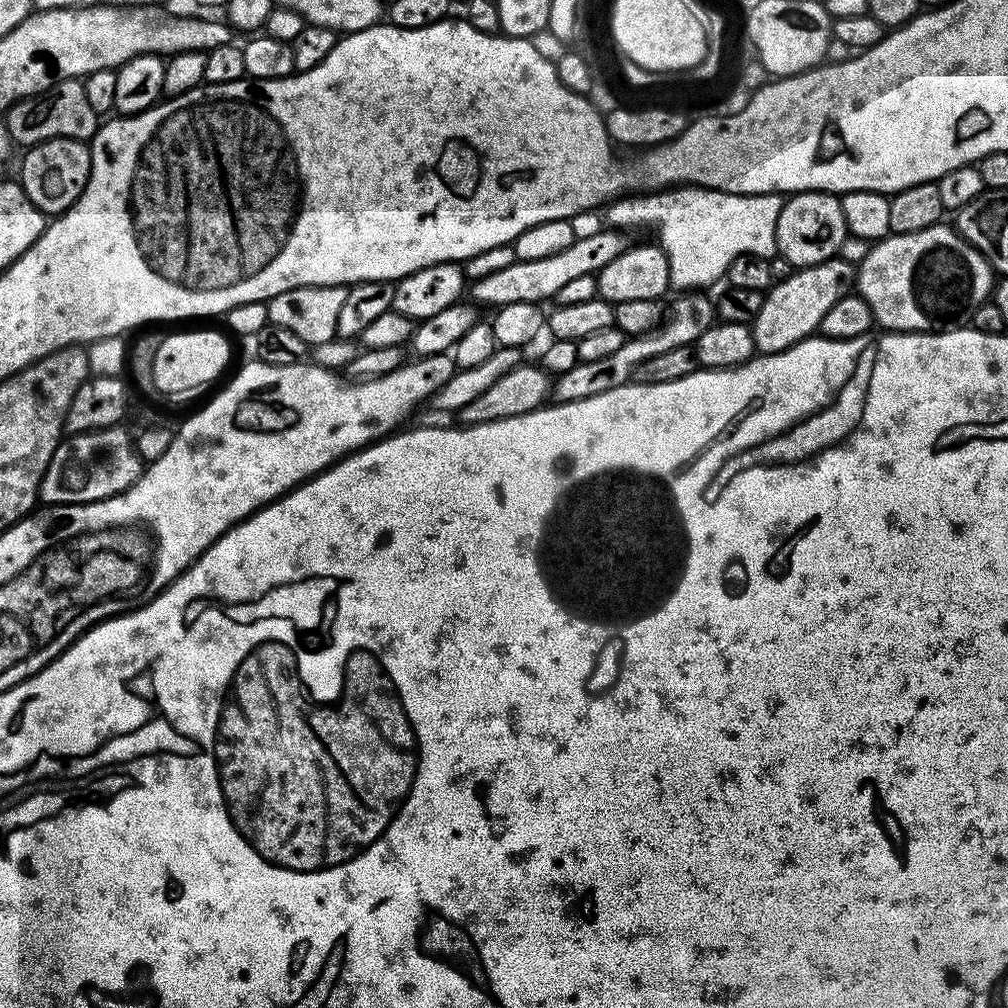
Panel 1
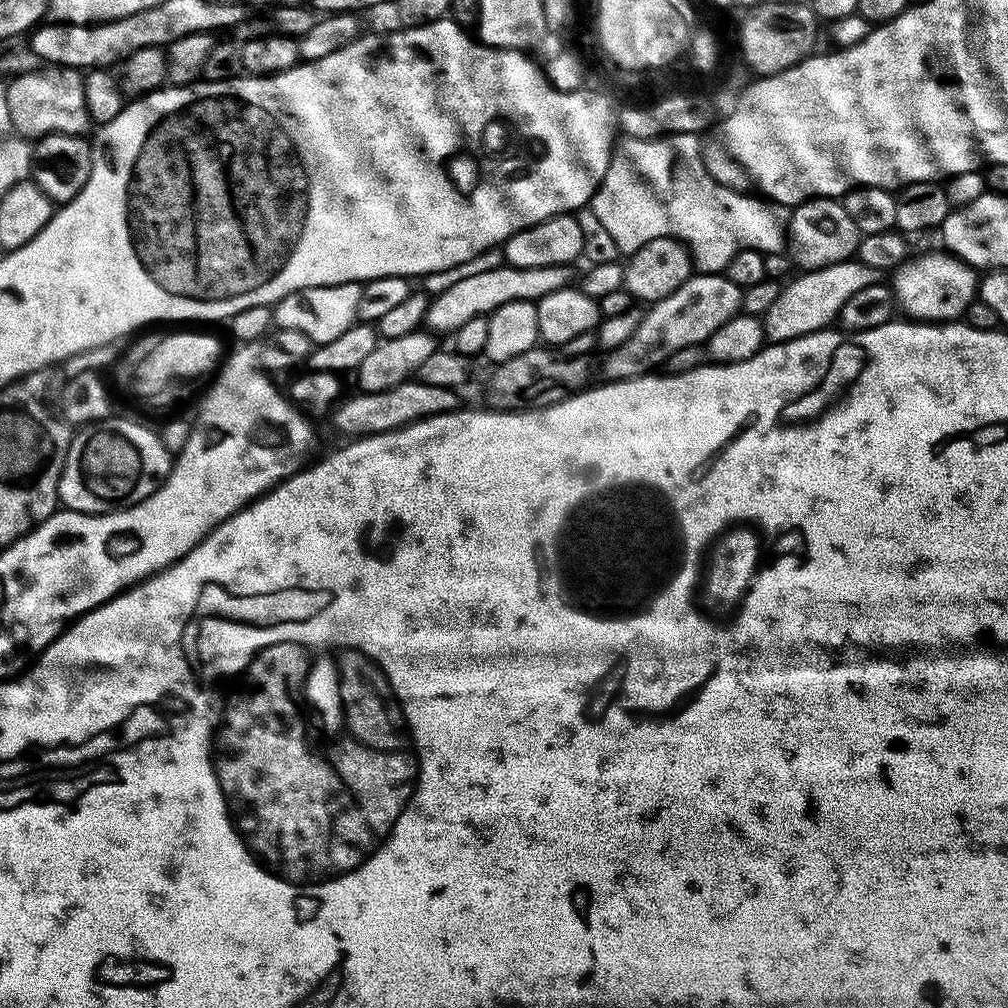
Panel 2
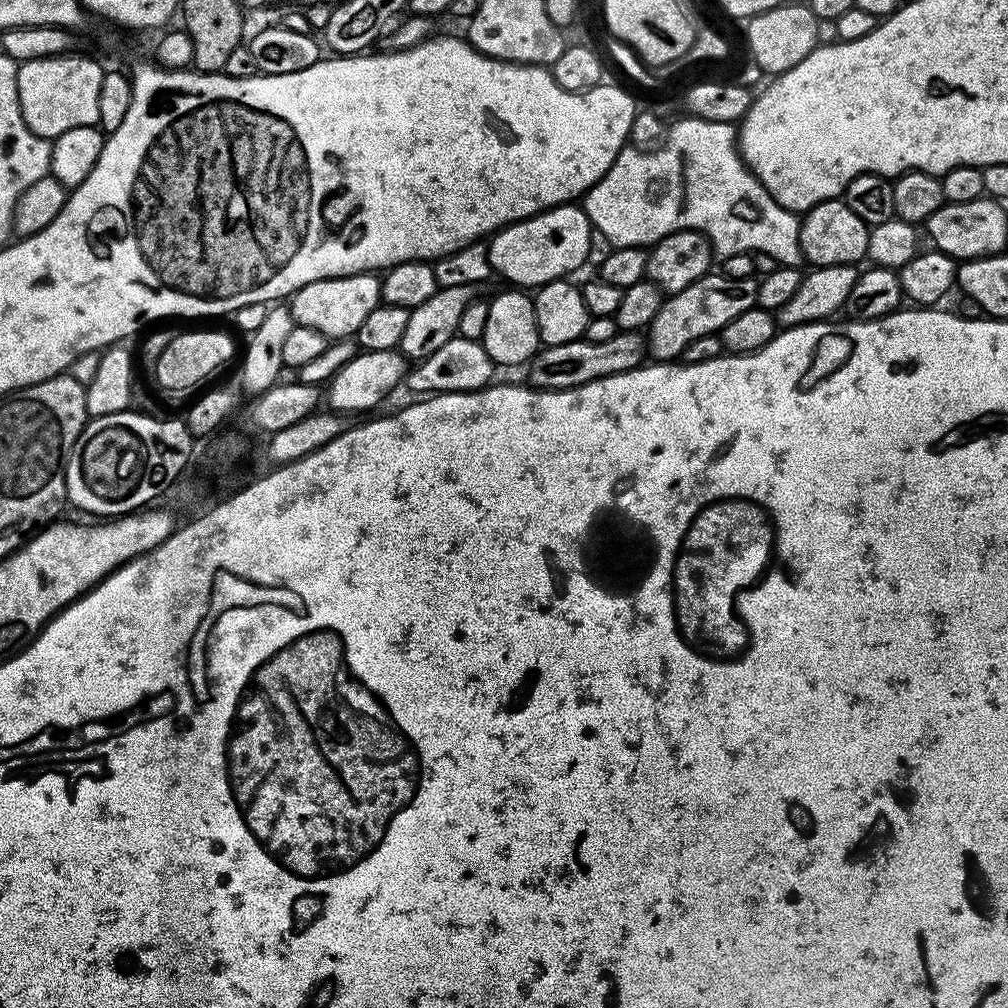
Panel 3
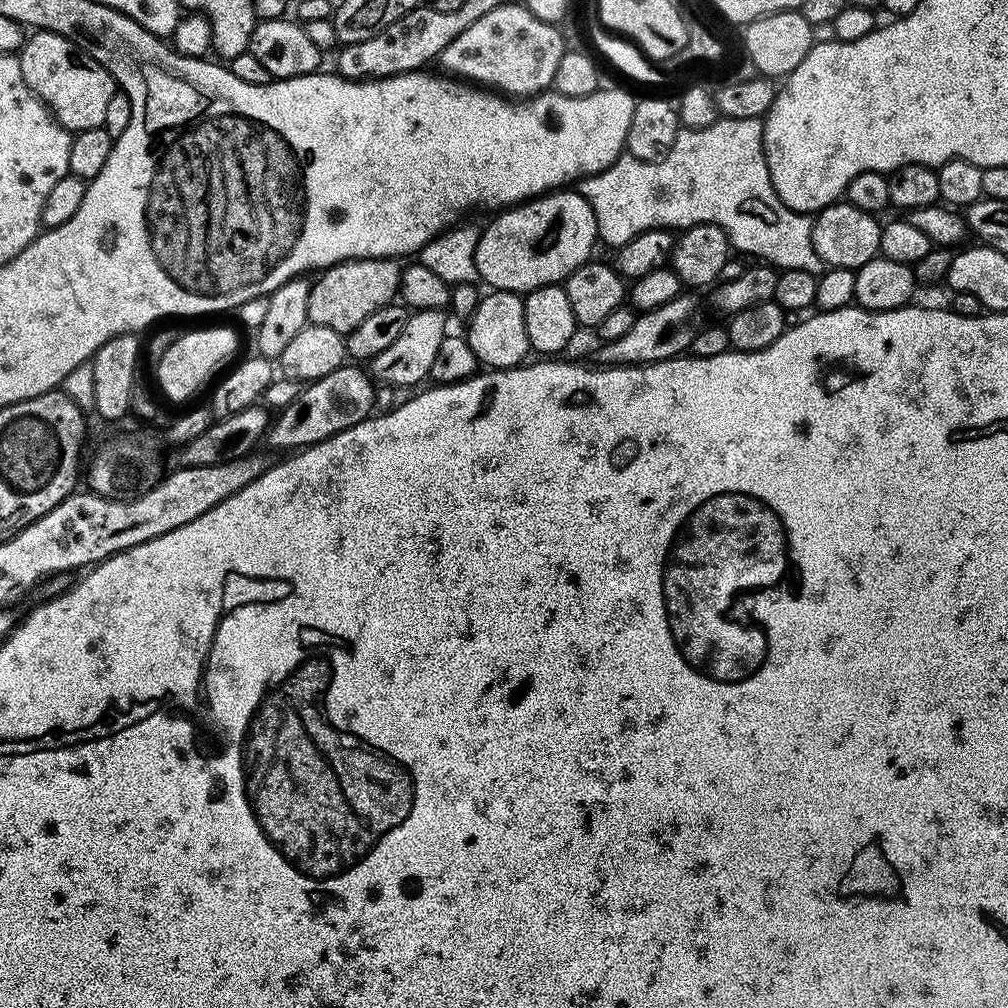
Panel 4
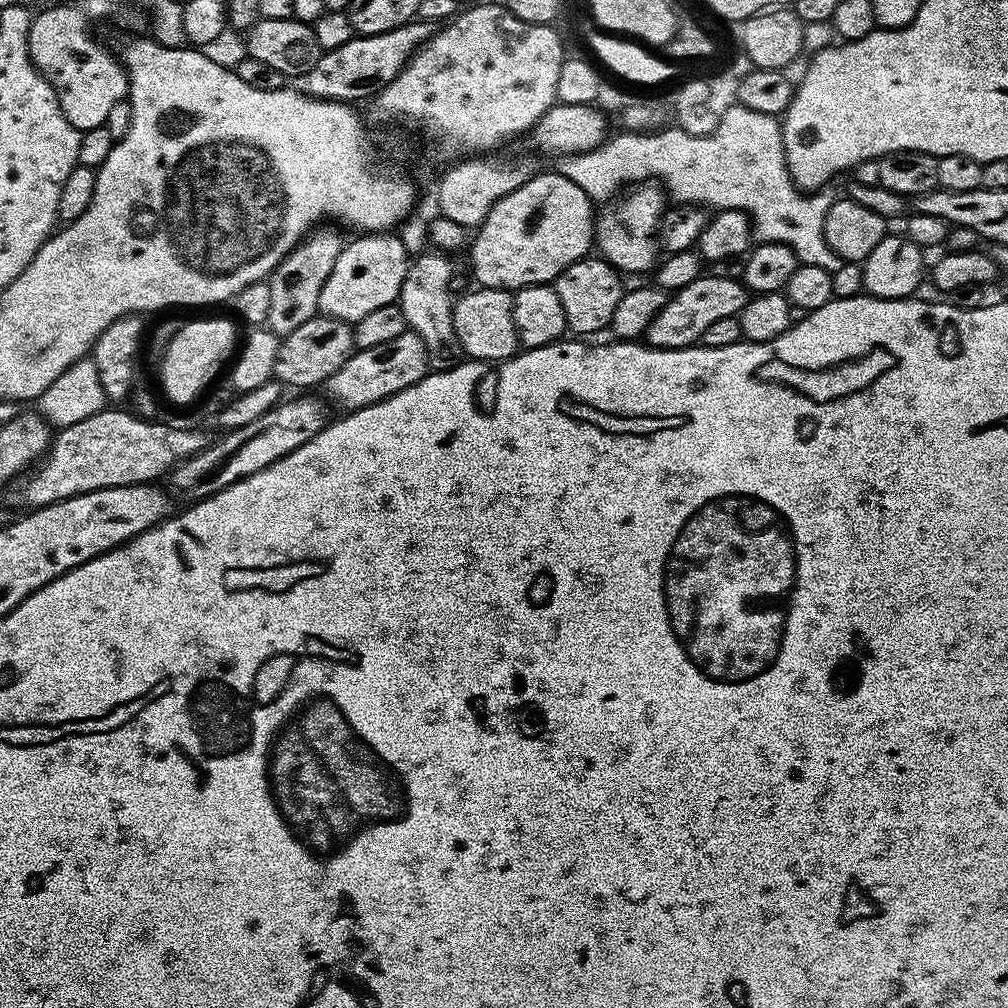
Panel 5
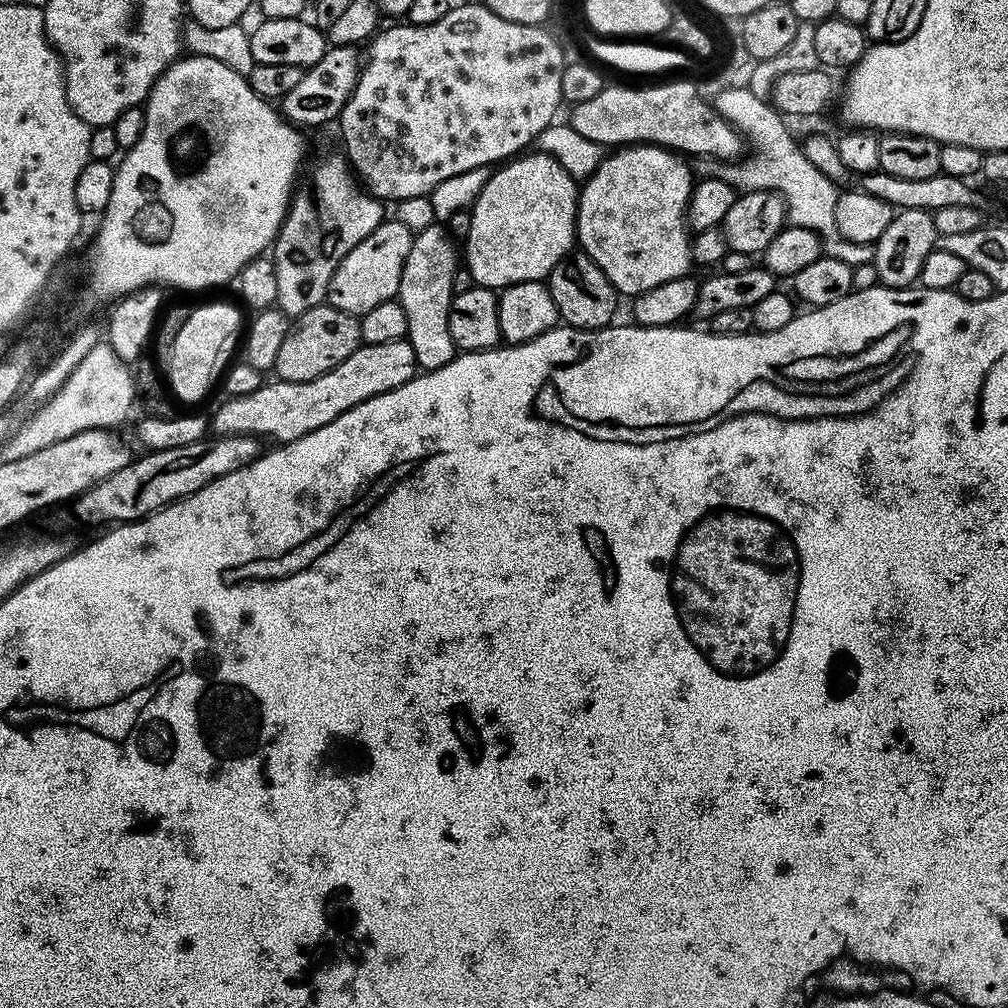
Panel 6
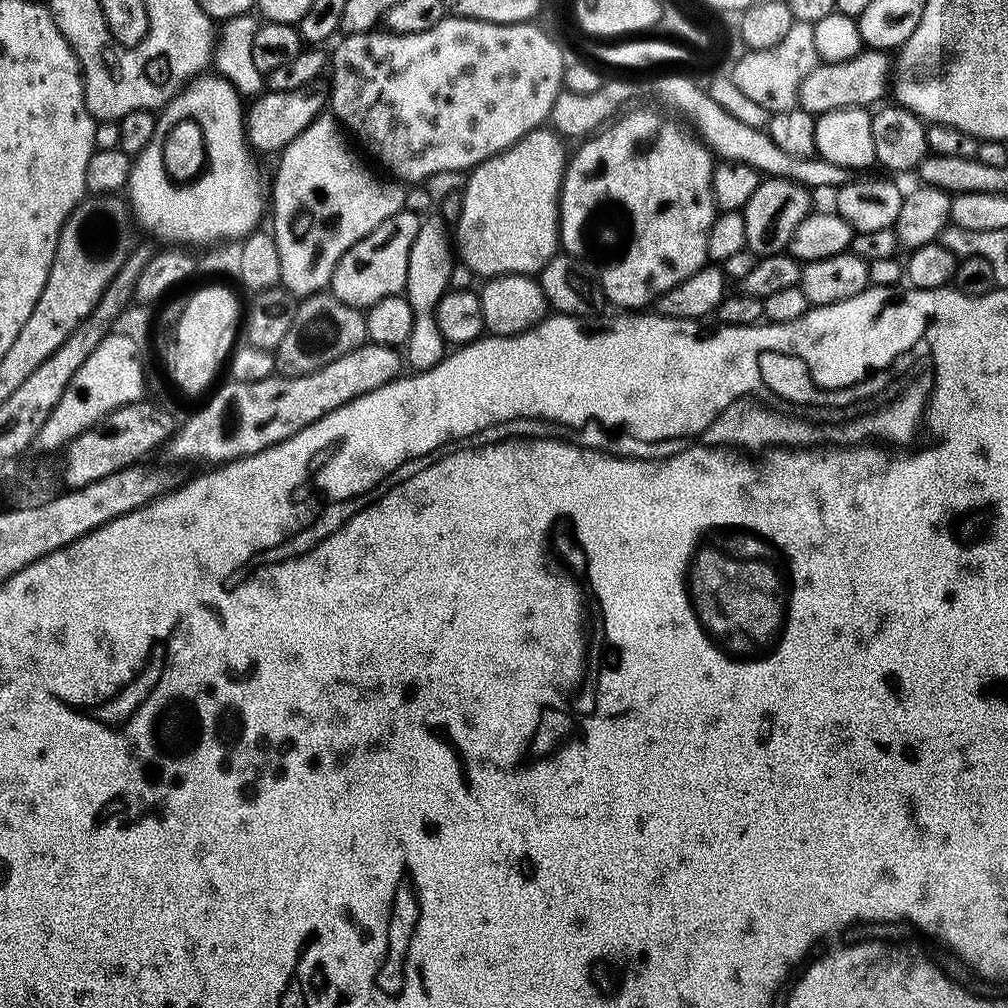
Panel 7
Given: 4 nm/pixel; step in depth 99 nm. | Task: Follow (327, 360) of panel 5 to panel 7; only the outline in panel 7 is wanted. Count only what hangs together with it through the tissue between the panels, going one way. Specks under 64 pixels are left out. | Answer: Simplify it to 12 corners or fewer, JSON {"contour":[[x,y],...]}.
{"contour":[[330,290],[303,297],[275,371],[305,376],[362,347],[366,315]]}

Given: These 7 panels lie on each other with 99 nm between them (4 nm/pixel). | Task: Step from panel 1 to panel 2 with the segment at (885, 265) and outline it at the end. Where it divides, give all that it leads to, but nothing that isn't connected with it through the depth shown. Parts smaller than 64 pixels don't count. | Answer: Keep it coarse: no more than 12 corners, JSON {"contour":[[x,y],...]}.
{"contour":[[947,251],[905,259],[891,293],[916,322],[956,322],[978,276]]}

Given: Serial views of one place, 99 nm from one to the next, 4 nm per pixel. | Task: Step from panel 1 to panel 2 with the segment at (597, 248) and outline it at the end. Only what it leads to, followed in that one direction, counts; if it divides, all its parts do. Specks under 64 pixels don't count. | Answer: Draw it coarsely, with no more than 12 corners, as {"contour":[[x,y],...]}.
{"contour":[[501,266],[431,297],[424,324],[455,334],[470,318],[569,287],[573,269]]}

